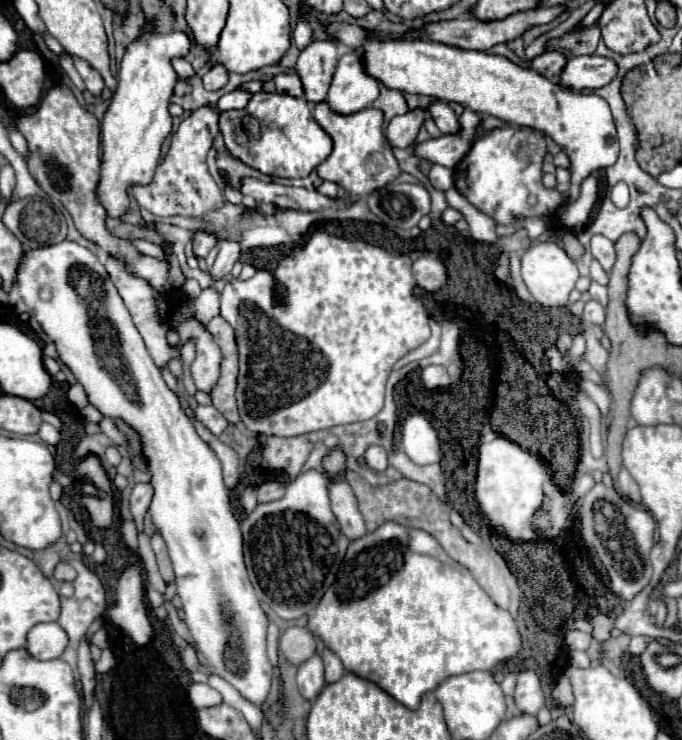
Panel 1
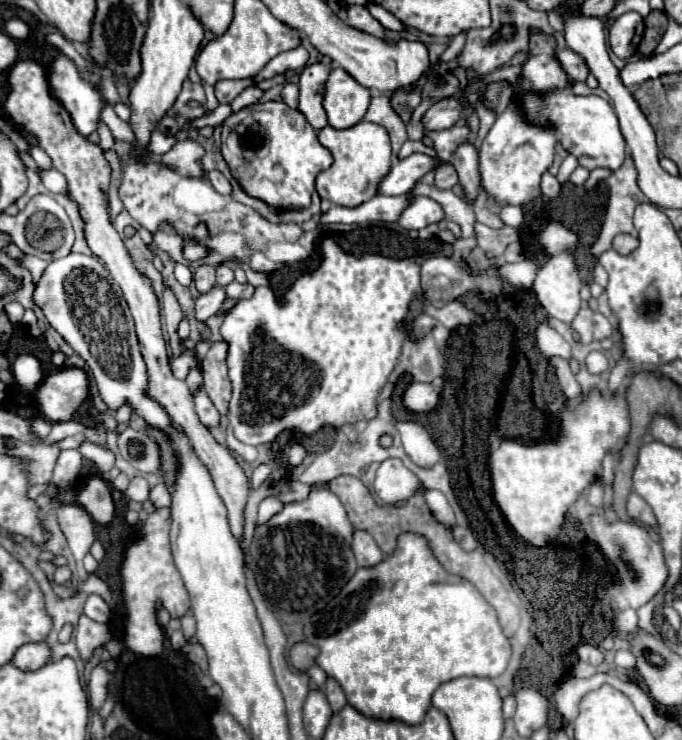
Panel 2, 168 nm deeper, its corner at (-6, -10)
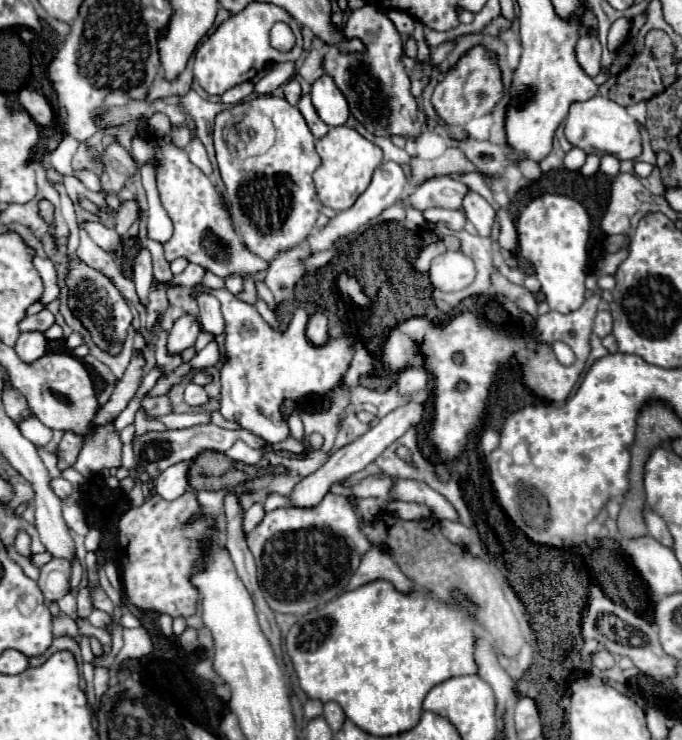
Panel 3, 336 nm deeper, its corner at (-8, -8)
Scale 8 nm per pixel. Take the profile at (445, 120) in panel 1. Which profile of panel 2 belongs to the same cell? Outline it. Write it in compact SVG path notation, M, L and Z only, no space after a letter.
M470 141L460 143L458 149L456 149L456 159L454 159L452 165L458 171L458 177L460 177L460 183L464 185L466 197L474 201L480 193L480 187L478 187L478 151L476 151L476 147Z

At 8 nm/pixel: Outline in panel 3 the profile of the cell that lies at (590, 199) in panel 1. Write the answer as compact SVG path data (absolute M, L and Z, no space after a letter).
M604 155L600 171L606 173L606 175L610 175L610 177L614 177L614 175L618 175L618 165L620 165L620 161L614 155Z

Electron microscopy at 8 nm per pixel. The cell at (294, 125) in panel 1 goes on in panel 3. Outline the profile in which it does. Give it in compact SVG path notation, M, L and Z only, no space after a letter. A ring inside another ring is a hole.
M259 95L248 103L236 105L218 115L214 147L220 177L226 185L226 205L240 233L246 233L246 247L266 261L298 247L314 231L320 211L312 183L312 173L320 165L320 157L298 107L274 95ZM230 131L238 133L238 143L230 139Z

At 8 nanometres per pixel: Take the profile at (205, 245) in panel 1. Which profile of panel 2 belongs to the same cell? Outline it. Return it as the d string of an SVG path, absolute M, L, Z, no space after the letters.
M202 263L202 265L196 269L196 273L194 273L194 283L196 283L196 287L198 287L200 293L202 293L202 291L208 291L208 289L214 285L214 281L216 281L214 271L216 271L216 267L210 265L210 263Z

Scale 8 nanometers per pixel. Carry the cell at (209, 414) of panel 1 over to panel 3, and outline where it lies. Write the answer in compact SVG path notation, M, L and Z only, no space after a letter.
M188 383L186 389L184 389L184 401L188 405L194 405L194 407L200 407L208 401L208 393L204 391L204 387L200 385L194 385L194 383Z

